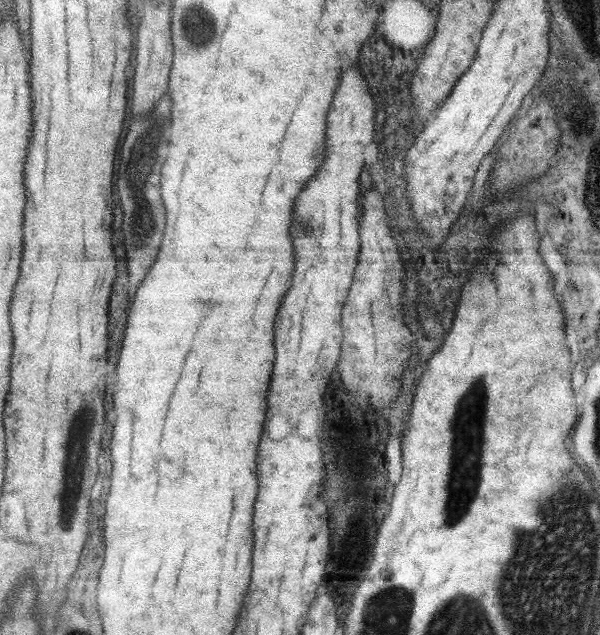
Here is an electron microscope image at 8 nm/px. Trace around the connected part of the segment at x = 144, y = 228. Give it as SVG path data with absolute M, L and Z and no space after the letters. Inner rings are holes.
M170 91L160 102L149 115L139 115L134 118L131 124L132 129L128 131L128 137L126 137L126 143L122 145L122 161L118 169L120 179L117 181L117 188L124 211L126 211L123 230L130 272L130 297L137 295L140 284L145 280L152 265L155 265L166 233L167 210L161 194L160 175L163 172L162 165L168 159L168 143L172 138L170 129L174 125L171 120L173 102L170 98Z

